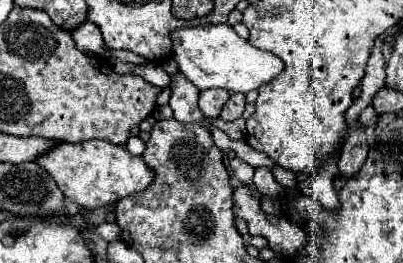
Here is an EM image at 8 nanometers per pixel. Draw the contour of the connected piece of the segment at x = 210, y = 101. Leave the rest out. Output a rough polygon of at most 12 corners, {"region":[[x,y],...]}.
{"region":[[207,89],[199,95],[205,117],[219,117],[229,93]]}

